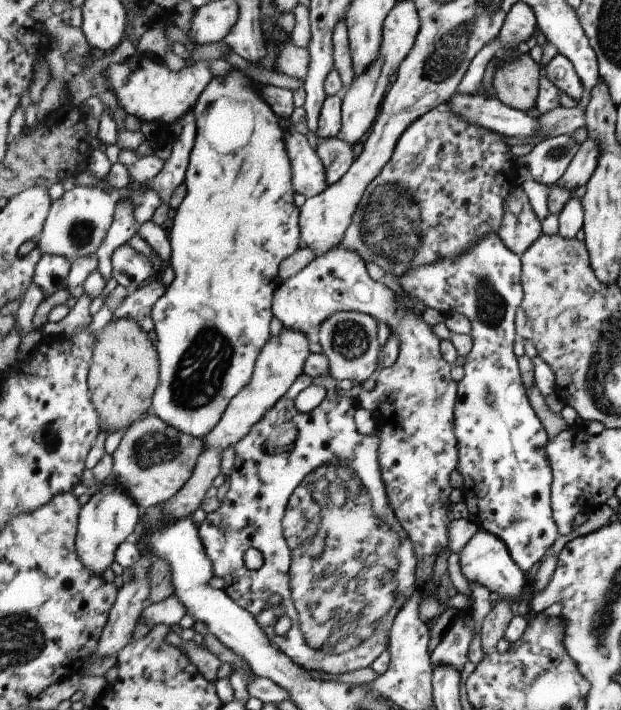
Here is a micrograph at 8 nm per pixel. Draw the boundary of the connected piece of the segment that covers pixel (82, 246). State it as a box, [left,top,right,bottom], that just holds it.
[38,185,117,262]

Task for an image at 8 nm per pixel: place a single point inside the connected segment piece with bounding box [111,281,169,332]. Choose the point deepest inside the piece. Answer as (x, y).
(139, 305)

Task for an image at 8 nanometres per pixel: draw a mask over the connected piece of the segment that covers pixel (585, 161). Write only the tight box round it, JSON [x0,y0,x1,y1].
[555,138,601,192]

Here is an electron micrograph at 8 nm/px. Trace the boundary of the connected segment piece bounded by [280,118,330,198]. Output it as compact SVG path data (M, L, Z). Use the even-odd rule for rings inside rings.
M289 118L280 119L286 130L285 140L288 144L289 156L292 158L295 192L303 194L306 198L320 195L330 185L324 162L318 152L311 148L307 138L297 132Z

